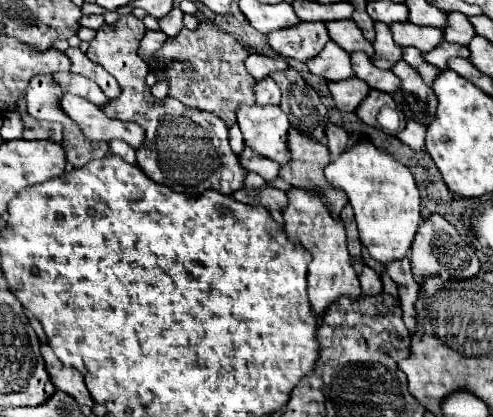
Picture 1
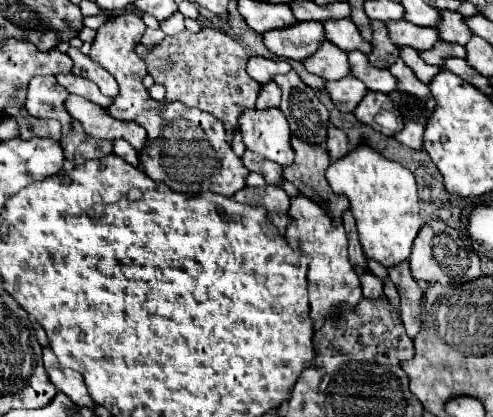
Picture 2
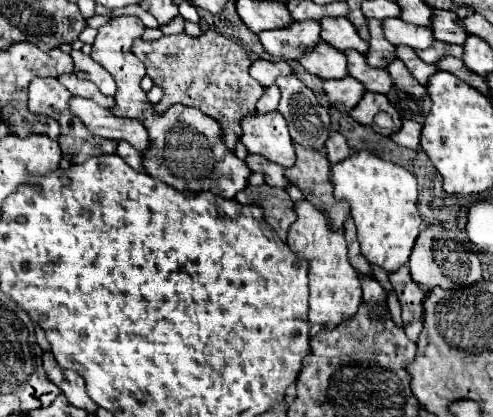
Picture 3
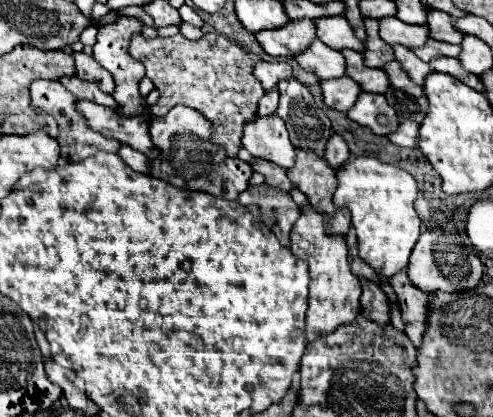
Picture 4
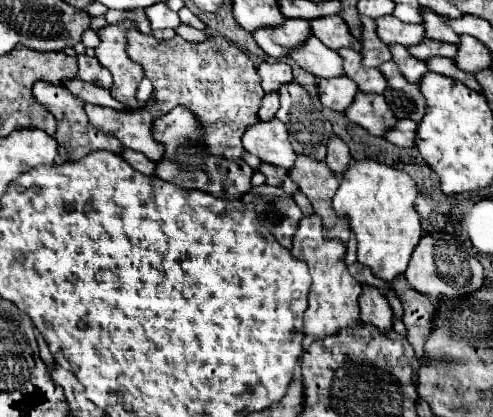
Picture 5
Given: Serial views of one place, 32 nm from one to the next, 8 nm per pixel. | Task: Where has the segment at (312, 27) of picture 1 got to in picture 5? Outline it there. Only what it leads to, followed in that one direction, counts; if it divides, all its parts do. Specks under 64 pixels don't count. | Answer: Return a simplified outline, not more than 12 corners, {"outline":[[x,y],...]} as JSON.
{"outline":[[286,20],[252,36],[282,58],[312,36],[310,20]]}

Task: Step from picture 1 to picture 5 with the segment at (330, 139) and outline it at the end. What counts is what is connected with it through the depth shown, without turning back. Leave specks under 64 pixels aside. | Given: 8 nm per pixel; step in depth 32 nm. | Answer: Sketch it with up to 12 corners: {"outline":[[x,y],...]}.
{"outline":[[332,136],[326,164],[336,176],[346,170],[350,156],[344,140]]}

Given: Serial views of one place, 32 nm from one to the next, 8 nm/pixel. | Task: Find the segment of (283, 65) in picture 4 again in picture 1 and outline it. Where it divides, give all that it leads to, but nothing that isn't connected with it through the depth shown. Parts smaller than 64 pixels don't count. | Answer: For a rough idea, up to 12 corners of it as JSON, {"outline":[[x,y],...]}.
{"outline":[[250,54],[246,68],[254,78],[288,68],[286,60]]}

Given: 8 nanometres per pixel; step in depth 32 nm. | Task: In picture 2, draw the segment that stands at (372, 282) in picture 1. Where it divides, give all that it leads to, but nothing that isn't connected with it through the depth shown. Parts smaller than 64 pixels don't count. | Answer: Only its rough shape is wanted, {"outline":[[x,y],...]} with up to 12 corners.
{"outline":[[356,266],[364,298],[382,296],[382,282],[370,270]]}

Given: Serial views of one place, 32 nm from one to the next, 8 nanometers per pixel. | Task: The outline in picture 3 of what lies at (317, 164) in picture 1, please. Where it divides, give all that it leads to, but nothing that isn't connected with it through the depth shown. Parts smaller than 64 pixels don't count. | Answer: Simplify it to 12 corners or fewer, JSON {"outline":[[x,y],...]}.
{"outline":[[294,144],[288,180],[342,228],[348,202],[336,200],[322,150]]}

